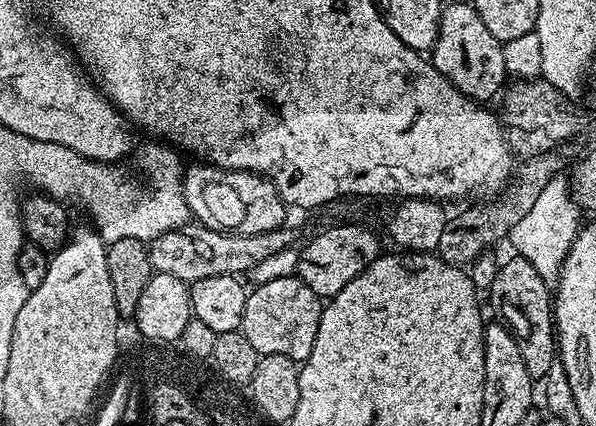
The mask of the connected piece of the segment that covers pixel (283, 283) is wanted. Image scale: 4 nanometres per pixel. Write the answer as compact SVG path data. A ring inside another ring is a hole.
M293 276L270 280L248 290L246 312L242 312L240 330L261 356L290 356L290 360L302 364L314 348L324 307L325 303L312 289L306 288L301 278Z

